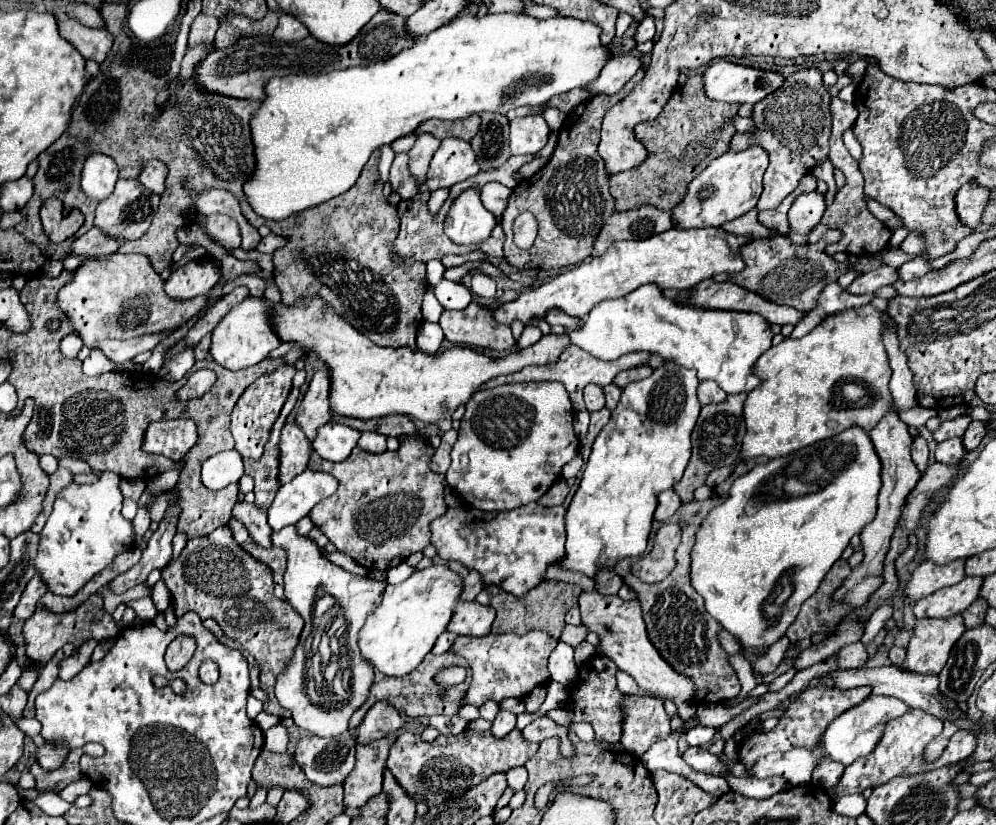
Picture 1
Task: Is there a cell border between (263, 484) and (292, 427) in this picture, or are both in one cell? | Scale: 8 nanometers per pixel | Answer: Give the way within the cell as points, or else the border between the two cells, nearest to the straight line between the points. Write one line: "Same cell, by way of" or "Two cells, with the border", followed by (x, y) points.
Two cells, with the border (281, 484), (279, 480), (279, 446), (280, 437), (285, 426)

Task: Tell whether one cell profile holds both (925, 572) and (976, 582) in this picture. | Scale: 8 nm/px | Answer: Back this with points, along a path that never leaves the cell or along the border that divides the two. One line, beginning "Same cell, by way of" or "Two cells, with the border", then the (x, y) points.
Two cells, with the border (916, 602), (935, 593), (938, 589), (959, 583), (965, 576)

